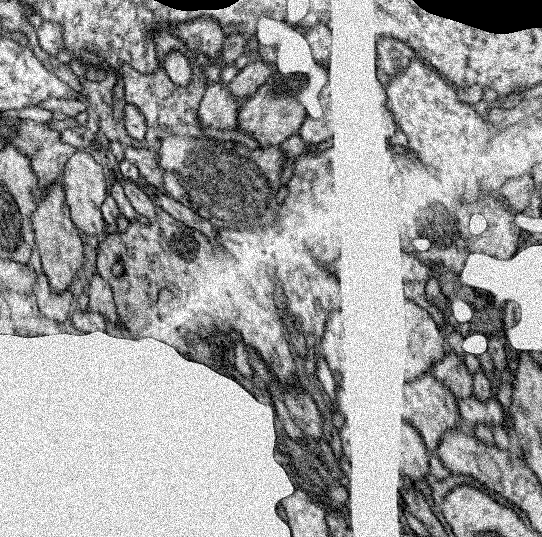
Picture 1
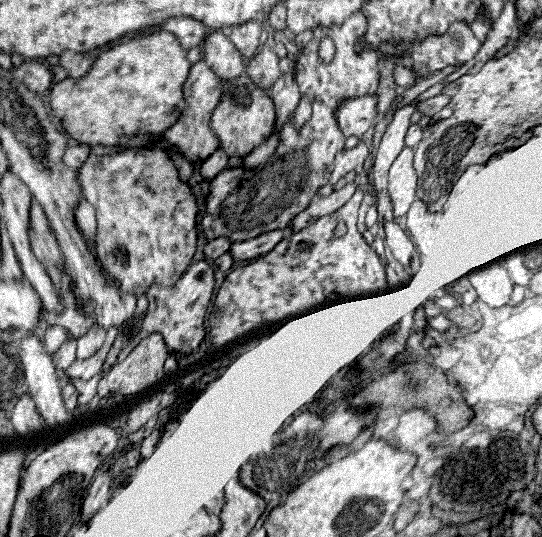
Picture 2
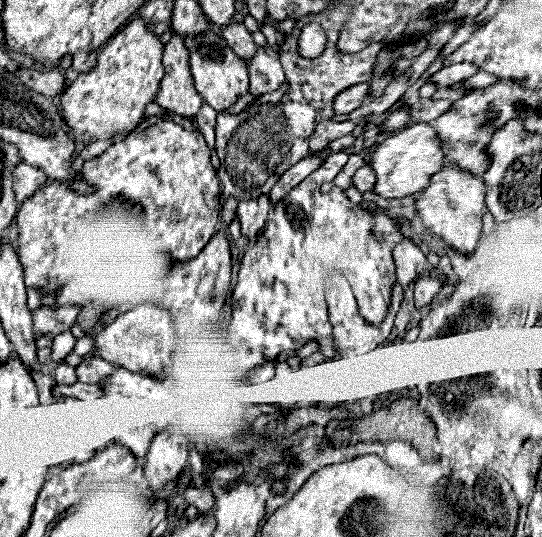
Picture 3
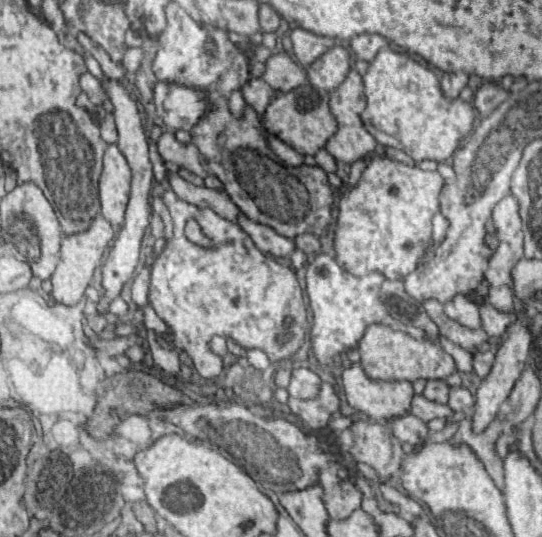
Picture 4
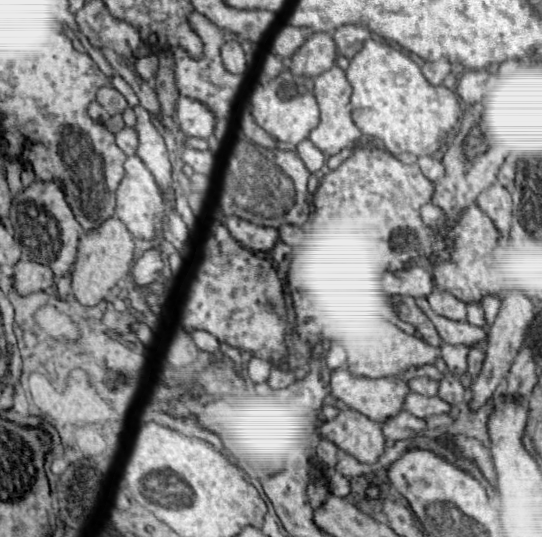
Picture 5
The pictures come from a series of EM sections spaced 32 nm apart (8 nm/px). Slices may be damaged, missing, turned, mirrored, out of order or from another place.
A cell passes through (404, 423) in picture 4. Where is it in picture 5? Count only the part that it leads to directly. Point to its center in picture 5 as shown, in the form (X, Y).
(401, 427)

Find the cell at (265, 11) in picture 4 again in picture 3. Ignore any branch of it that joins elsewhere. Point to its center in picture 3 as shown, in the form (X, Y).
(255, 5)

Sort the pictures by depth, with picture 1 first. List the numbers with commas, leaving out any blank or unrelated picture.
1, 3, 5, 2, 4

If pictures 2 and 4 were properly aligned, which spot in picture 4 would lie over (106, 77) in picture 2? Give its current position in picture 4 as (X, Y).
(429, 94)

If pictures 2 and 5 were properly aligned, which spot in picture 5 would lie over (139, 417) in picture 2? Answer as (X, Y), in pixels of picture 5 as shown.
(358, 447)

